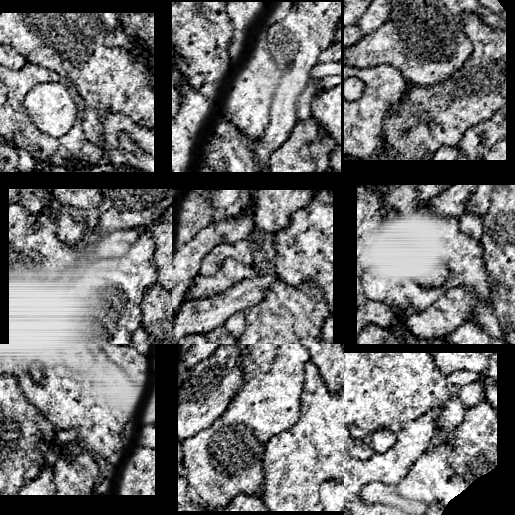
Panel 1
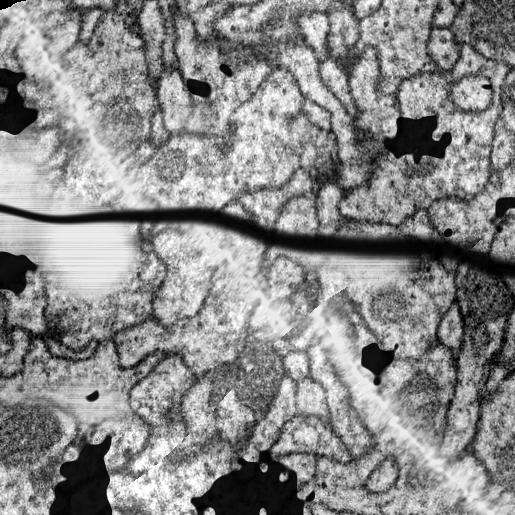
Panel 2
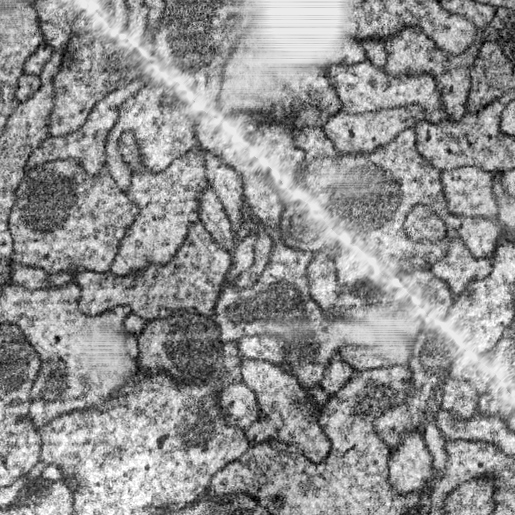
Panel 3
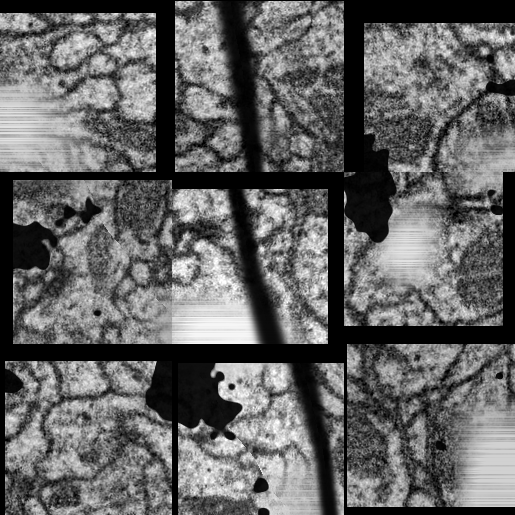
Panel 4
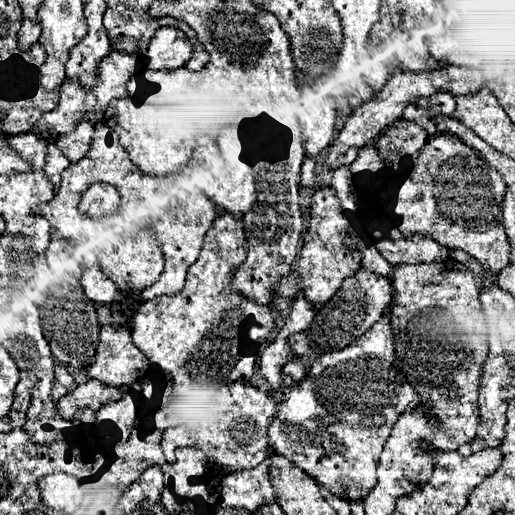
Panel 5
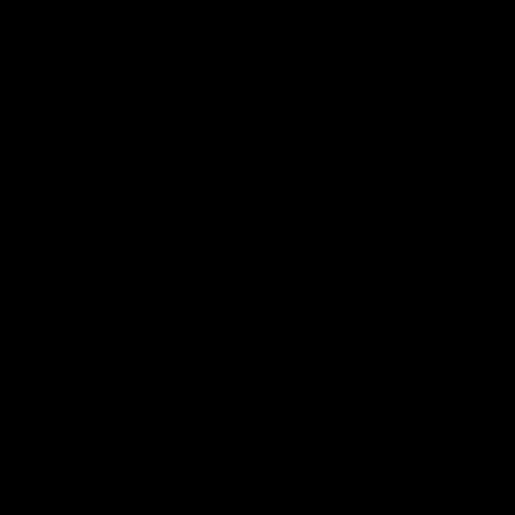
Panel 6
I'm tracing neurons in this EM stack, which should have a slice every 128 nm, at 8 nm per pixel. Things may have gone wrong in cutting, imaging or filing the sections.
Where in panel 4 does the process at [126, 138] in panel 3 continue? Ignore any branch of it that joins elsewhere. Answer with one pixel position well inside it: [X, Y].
[378, 270]

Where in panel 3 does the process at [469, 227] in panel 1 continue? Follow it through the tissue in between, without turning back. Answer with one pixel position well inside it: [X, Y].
[87, 144]

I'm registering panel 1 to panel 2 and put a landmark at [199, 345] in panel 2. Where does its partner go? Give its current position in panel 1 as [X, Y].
[286, 344]

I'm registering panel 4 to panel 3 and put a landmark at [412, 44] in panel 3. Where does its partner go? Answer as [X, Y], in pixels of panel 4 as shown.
[210, 512]

